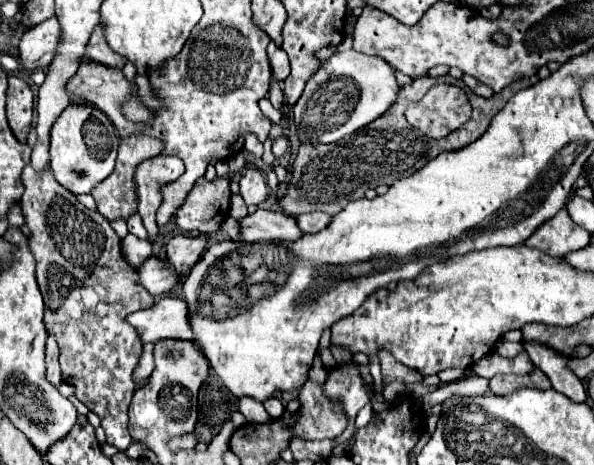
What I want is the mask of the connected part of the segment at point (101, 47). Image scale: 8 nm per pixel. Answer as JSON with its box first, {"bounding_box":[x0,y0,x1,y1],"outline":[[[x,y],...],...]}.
{"bounding_box":[86,25,126,69],"outline":[[[100,25],[94,29],[94,33],[86,45],[86,55],[108,67],[124,69],[124,65],[126,65],[126,59],[122,55],[116,55],[116,51],[112,51],[112,47],[108,47],[108,43],[104,39],[104,27],[100,27]]]}

